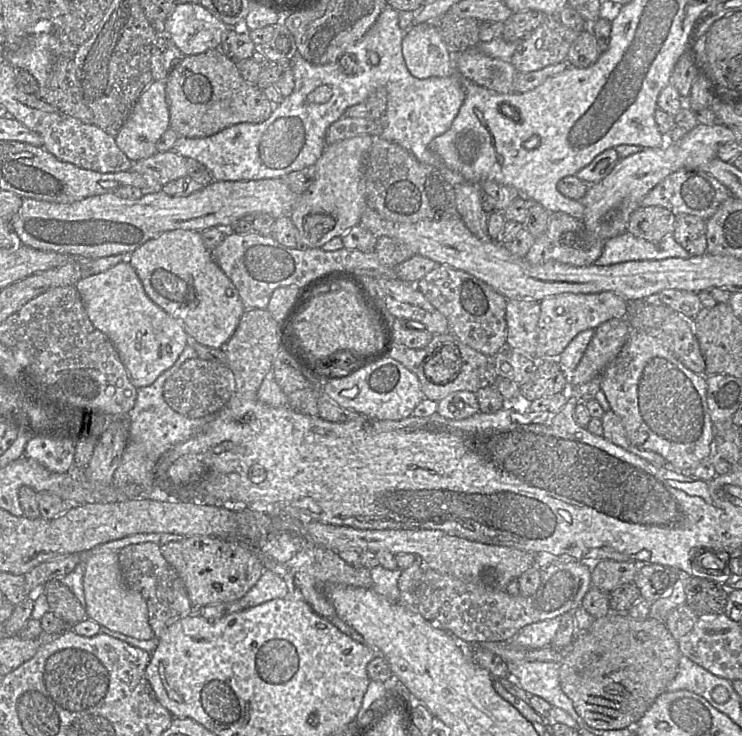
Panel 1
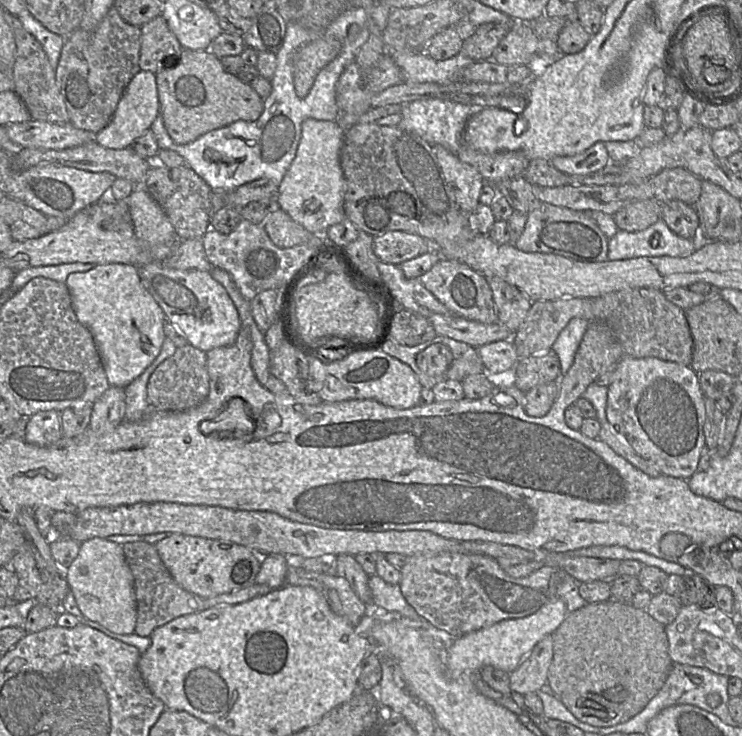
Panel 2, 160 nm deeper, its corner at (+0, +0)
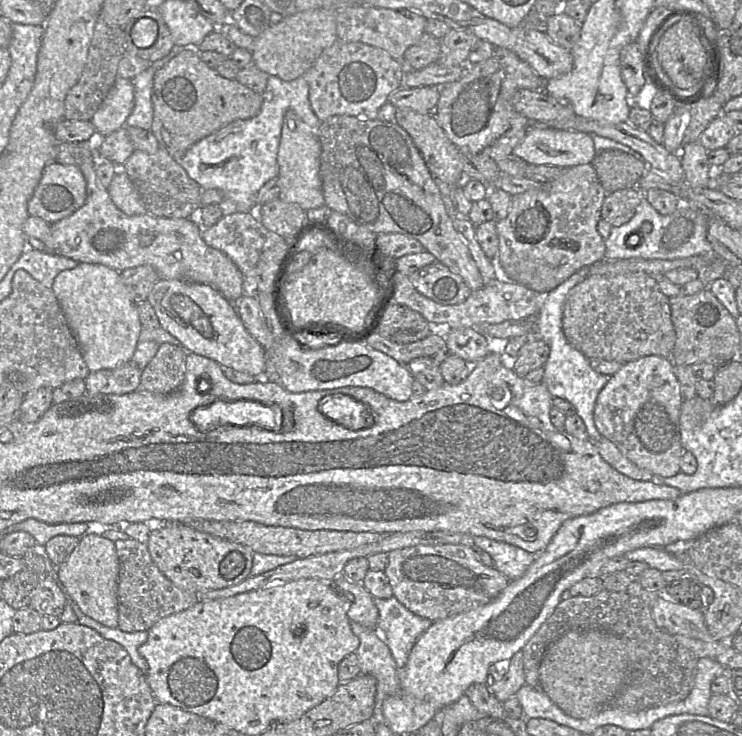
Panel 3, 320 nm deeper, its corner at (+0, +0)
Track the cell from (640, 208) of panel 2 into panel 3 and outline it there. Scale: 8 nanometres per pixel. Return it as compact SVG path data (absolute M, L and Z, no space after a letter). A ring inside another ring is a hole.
M636 186L607 194L602 204L601 218L613 227L621 226L635 215L636 208L644 197L644 192Z

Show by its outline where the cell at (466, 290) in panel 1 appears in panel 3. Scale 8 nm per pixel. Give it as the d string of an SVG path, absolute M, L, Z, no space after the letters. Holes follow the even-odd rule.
M437 260L410 274L408 279L419 293L442 305L462 303L472 293L459 275Z

